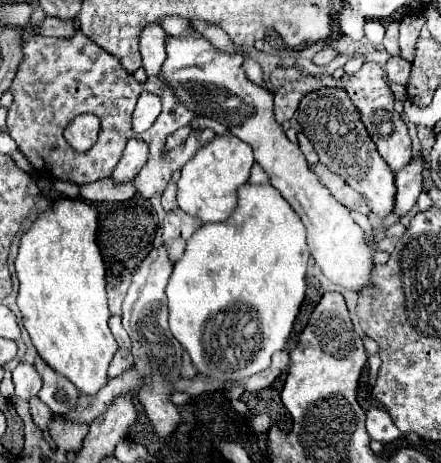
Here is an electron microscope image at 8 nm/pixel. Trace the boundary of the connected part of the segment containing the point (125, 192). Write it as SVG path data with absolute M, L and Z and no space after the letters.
M111 177L99 179L97 183L89 183L81 187L81 197L85 201L129 201L137 193L133 181L117 183Z

